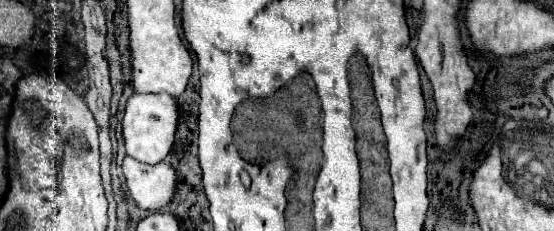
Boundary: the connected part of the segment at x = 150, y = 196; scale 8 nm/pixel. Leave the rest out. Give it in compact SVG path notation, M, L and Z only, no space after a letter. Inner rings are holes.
M125 156L121 168L127 190L141 210L159 210L171 202L175 192L175 170L169 162L149 166Z

